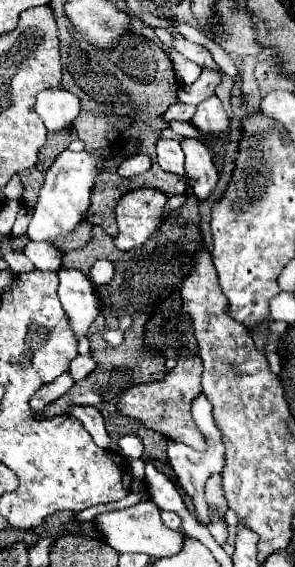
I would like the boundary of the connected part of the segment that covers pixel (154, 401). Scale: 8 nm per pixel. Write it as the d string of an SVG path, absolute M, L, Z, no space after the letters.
M180 356L178 364L160 380L154 382L137 384L134 388L129 388L124 394L124 398L118 404L118 410L122 416L140 420L146 428L174 440L174 442L182 442L188 444L196 450L204 450L206 442L202 438L202 434L196 430L192 416L190 416L190 404L192 398L196 398L196 394L202 392L202 384L200 384L200 376L202 376L202 362L198 356Z

